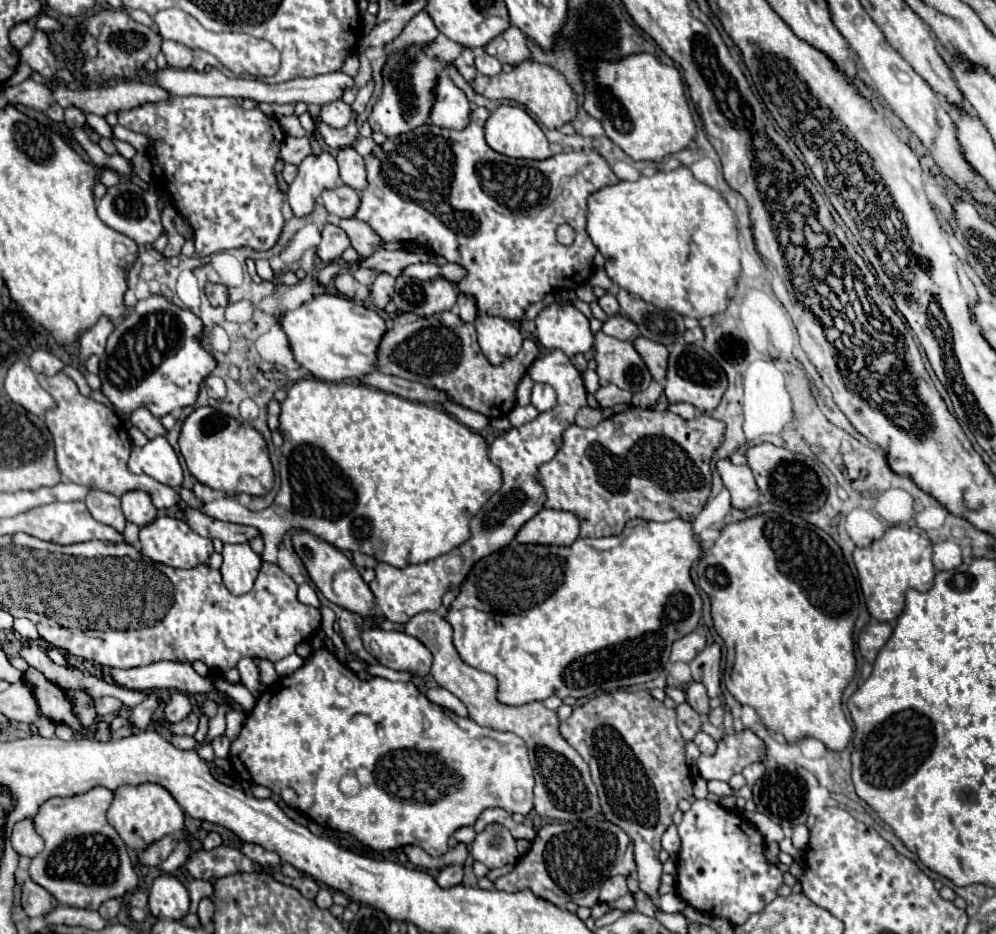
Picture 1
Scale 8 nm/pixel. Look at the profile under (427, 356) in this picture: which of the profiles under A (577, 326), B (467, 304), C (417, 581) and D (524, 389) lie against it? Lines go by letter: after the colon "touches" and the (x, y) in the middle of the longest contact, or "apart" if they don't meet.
A: touches (536, 342)
B: touches (462, 319)
C: touches (533, 363)
D: touches (517, 388)

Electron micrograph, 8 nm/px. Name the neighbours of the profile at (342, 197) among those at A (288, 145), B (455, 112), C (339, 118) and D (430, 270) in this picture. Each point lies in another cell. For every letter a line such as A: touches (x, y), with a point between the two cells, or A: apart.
A: apart
B: apart
C: apart
D: apart

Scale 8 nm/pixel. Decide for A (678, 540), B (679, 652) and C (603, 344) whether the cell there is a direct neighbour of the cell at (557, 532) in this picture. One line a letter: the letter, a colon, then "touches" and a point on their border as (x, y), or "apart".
A: touches (544, 545)
B: apart
C: apart

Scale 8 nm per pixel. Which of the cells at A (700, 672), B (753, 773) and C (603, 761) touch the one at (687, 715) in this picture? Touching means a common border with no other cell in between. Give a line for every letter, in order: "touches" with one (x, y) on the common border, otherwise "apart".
A: apart
B: apart
C: touches (677, 726)

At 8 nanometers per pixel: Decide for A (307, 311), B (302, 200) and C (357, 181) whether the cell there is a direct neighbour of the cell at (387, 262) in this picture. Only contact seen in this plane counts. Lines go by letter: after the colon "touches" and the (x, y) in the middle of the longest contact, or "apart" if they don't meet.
A: apart
B: apart
C: apart

